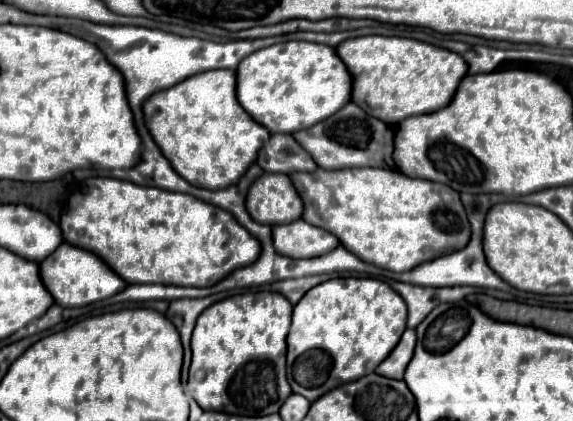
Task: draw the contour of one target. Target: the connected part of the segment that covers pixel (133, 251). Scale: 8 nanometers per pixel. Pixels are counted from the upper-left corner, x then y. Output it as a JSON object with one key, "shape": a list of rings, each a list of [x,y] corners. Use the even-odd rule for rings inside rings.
{"shape":[[[89,178],[89,180],[97,180],[97,184],[95,184],[97,194],[95,192],[85,194],[85,188],[83,188],[83,200],[76,205],[70,202],[70,210],[65,210],[61,214],[61,222],[59,222],[59,226],[63,230],[63,238],[65,238],[65,242],[71,242],[73,246],[79,246],[83,250],[91,250],[93,254],[103,258],[111,266],[111,270],[115,270],[129,284],[175,284],[175,286],[205,288],[205,286],[213,286],[213,284],[221,282],[233,270],[249,266],[251,262],[255,262],[255,258],[259,258],[259,242],[255,242],[255,238],[251,238],[251,234],[247,234],[247,230],[243,230],[243,226],[239,226],[239,222],[235,222],[235,218],[231,218],[231,214],[227,210],[219,210],[217,206],[211,206],[211,204],[207,204],[195,196],[189,196],[189,194],[167,192],[167,190],[151,188],[151,186],[137,186],[127,180],[115,180],[115,178]]]}

